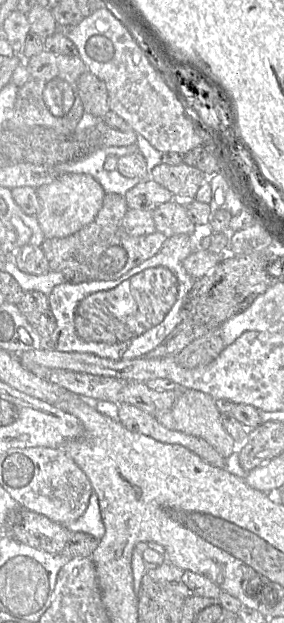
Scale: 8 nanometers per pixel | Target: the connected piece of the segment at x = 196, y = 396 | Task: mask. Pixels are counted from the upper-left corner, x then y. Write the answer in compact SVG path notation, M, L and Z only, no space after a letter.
M180 389L179 395L171 409L161 415L153 415L157 421L168 429L177 430L204 439L224 458L236 449L236 442L225 430L216 401L208 394L194 389Z

